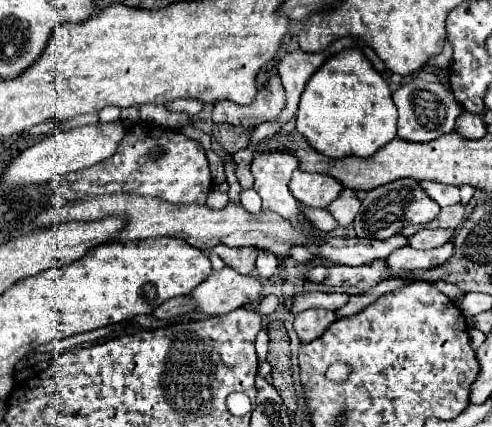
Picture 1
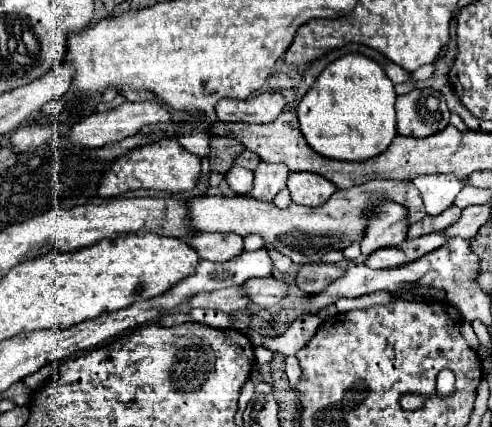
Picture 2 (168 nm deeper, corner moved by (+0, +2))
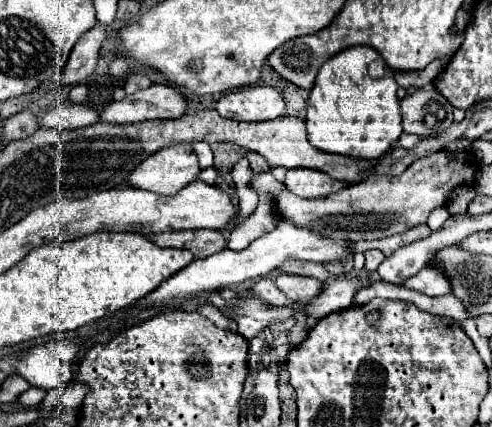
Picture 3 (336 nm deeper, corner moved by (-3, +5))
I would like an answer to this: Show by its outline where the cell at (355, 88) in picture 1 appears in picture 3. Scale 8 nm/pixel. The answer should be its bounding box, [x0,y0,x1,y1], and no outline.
[305,47,403,161]

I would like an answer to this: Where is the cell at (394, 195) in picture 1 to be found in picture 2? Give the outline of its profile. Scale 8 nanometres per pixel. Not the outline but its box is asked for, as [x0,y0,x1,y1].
[360,200,408,256]

